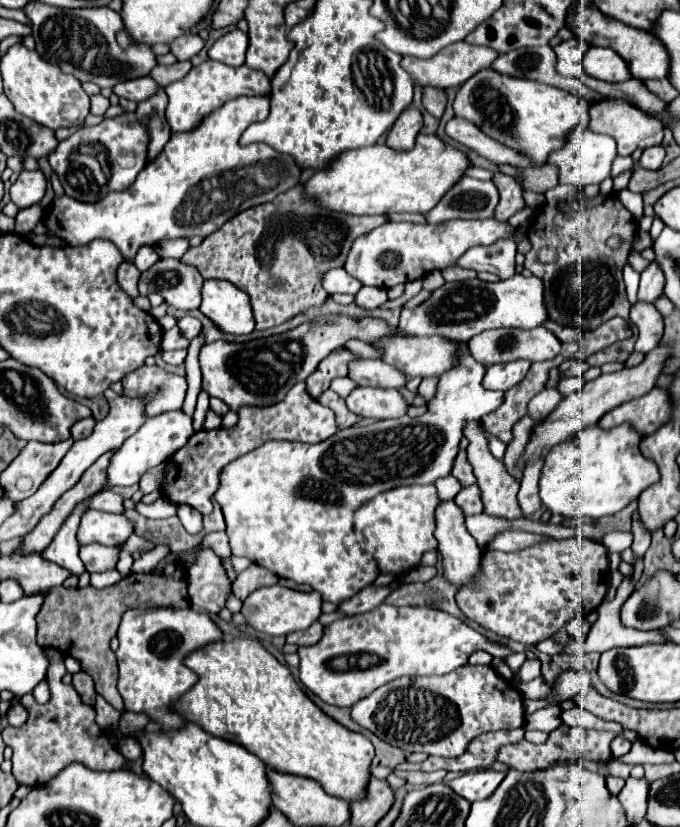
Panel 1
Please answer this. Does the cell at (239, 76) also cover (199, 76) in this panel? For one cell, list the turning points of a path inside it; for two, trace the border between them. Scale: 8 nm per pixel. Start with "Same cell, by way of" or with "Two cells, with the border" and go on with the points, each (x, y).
Same cell, by way of (218, 85)

